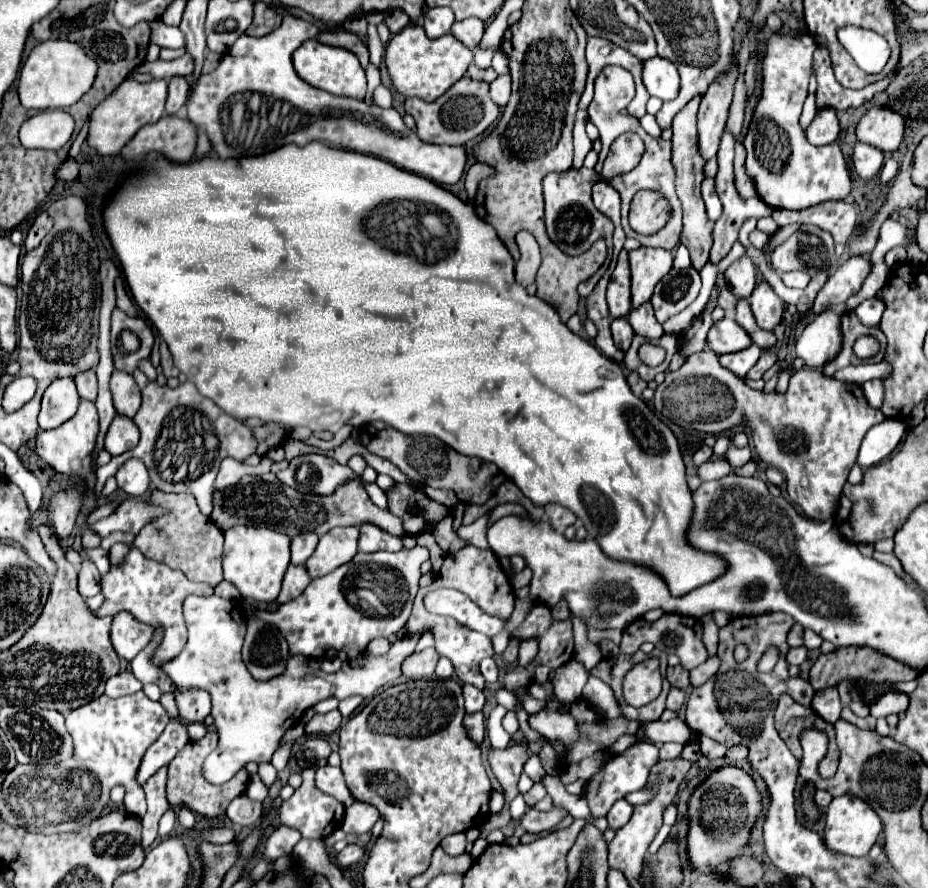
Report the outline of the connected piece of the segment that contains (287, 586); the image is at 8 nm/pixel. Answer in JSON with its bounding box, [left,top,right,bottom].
[278,564,310,604]

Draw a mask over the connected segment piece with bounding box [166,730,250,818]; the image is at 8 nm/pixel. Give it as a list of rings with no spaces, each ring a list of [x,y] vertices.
[[[208,732],[202,740],[198,742],[188,742],[186,748],[182,748],[182,752],[176,754],[176,758],[170,762],[170,770],[168,770],[168,802],[170,806],[188,806],[190,810],[198,812],[200,816],[206,816],[206,818],[216,818],[216,816],[222,816],[228,808],[228,804],[238,798],[240,794],[244,794],[246,786],[248,786],[248,772],[242,768],[232,780],[228,780],[226,784],[222,786],[214,786],[210,784],[204,776],[202,776],[202,764],[204,764],[204,758],[210,754],[210,750],[214,750],[218,744],[218,734],[216,732]]]

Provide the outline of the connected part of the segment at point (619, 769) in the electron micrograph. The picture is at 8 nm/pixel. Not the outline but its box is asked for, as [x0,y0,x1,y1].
[588,742,658,816]

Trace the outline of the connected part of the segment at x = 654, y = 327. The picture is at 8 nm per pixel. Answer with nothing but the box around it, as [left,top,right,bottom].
[628,302,664,338]

